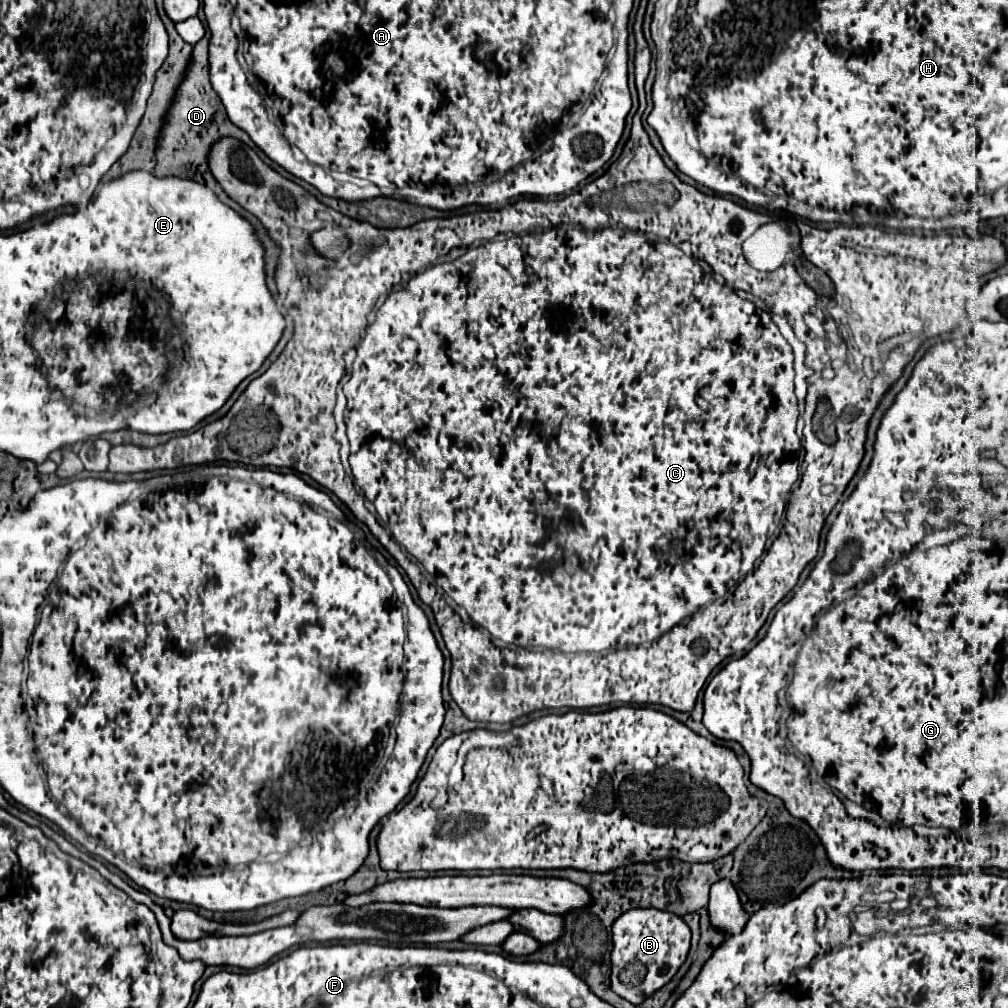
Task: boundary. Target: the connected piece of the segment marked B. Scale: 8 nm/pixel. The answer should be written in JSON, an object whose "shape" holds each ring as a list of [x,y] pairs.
{"shape":[[[630,909],[620,915],[612,929],[612,991],[638,1005],[664,987],[686,961],[690,949],[690,927],[682,917],[658,909]]]}

